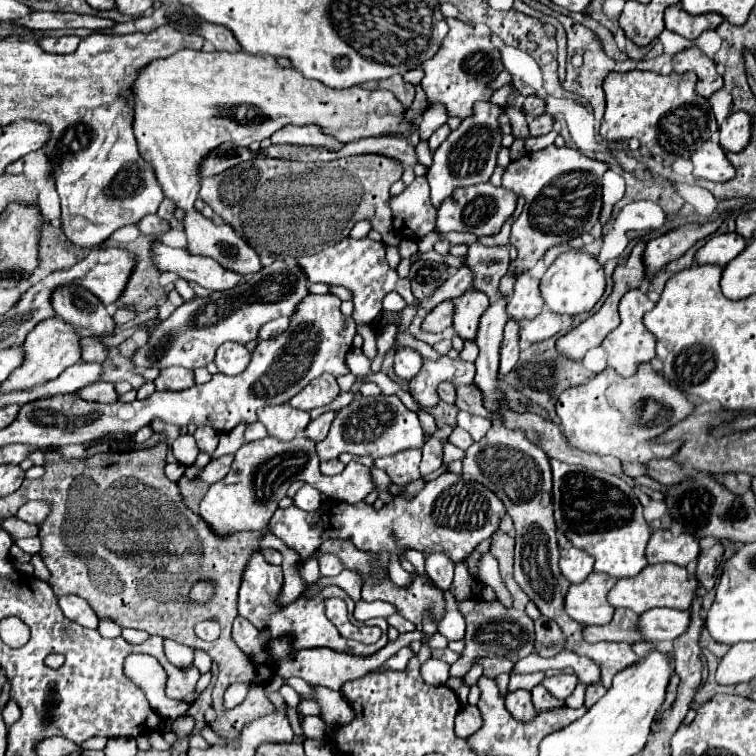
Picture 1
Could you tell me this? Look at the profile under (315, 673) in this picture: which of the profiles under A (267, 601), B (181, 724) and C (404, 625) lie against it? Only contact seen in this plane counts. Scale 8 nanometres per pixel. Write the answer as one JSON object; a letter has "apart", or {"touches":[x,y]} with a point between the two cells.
{"A":{"touches":[339,651]},"B":"apart","C":{"touches":[407,632]}}

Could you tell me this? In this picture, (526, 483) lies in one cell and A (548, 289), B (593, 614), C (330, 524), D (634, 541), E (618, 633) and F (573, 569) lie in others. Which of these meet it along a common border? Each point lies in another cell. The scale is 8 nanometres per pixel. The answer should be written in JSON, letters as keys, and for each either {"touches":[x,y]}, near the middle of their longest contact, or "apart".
{"A":"apart","B":{"touches":[566,610]},"C":{"touches":[488,489]},"D":{"touches":[552,496]},"E":{"touches":[604,641]},"F":{"touches":[560,568]}}

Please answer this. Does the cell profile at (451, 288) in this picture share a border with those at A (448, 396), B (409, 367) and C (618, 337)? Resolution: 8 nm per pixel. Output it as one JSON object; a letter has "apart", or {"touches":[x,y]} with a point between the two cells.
{"A":"apart","B":"apart","C":"apart"}

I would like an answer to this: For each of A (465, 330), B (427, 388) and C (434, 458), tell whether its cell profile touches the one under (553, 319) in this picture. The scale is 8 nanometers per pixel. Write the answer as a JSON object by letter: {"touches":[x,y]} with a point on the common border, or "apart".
{"A":"apart","B":"apart","C":"apart"}

